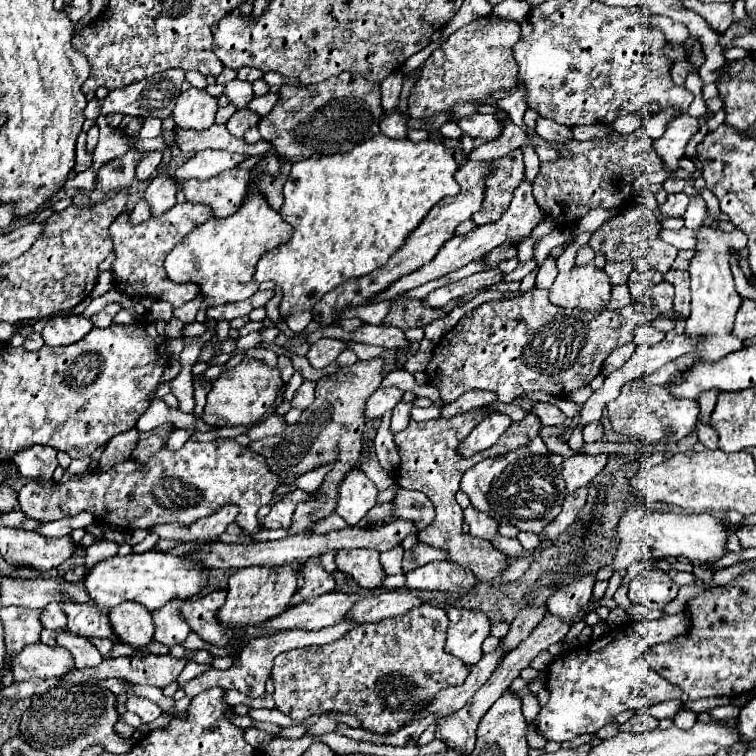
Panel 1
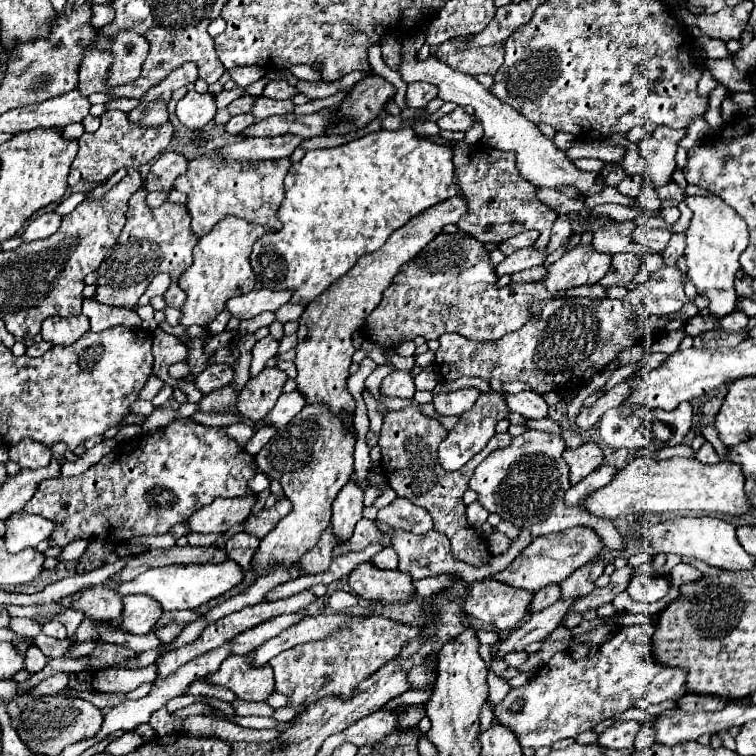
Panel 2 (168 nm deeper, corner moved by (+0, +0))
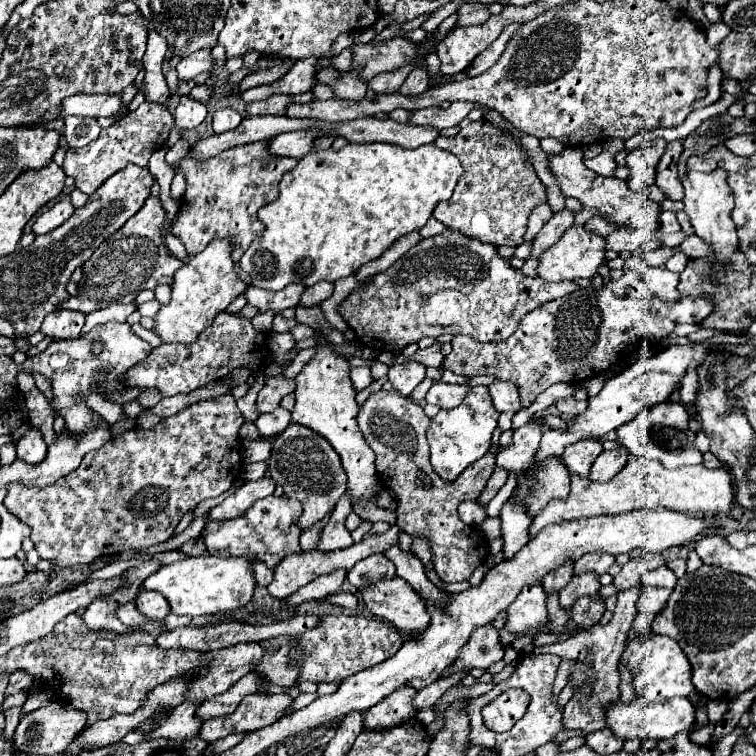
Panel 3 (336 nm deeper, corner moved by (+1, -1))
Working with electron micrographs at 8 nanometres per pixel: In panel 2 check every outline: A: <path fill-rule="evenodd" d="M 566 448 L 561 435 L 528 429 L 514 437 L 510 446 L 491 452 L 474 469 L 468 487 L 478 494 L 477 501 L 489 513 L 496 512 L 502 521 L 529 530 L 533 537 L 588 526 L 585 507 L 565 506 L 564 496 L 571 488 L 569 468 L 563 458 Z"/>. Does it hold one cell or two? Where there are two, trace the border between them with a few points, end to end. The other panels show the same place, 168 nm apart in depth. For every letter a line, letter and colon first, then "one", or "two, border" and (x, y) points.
A: one

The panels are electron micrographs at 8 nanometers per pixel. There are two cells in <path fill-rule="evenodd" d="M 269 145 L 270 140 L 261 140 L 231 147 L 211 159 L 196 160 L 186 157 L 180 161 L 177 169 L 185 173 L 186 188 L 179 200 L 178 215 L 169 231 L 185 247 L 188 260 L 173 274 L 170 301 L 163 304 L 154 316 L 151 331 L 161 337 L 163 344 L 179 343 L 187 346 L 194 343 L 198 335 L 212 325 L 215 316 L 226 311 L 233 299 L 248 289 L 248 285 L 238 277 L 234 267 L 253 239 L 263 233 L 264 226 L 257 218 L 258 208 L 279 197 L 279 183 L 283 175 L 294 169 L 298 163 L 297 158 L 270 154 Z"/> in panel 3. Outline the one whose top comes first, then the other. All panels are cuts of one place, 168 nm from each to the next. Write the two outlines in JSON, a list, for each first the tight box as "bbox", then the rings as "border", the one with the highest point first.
[{"bbox":[169,140,298,264],"border":[[[261,140],[260,142],[231,147],[231,149],[222,151],[220,155],[211,159],[196,160],[186,157],[180,161],[177,169],[185,173],[186,188],[184,195],[179,200],[178,215],[169,231],[181,241],[188,258],[197,256],[214,239],[229,239],[231,260],[238,264],[253,239],[263,233],[264,226],[257,218],[257,210],[262,207],[262,204],[275,201],[279,197],[279,183],[283,175],[294,169],[298,163],[297,158],[270,154],[269,145],[270,140]]]},{"bbox":[151,239,248,346],"border":[[[214,239],[197,256],[188,258],[173,274],[170,301],[154,316],[151,331],[161,337],[163,344],[179,343],[185,346],[197,341],[198,335],[206,327],[212,325],[215,316],[227,307],[233,299],[248,289],[234,270],[235,263],[231,260],[229,239]]]}]

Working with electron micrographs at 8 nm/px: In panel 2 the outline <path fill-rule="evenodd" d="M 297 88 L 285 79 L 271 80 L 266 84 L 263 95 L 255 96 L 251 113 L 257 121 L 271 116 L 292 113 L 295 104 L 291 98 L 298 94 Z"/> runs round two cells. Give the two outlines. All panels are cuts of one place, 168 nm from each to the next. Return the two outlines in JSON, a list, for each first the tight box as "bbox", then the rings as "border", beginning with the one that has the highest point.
[{"bbox":[263,79,298,100],"border":[[[285,79],[271,80],[263,90],[264,96],[274,100],[291,100],[298,93],[297,88],[290,85]]]},{"bbox":[251,95,295,121],"border":[[[261,95],[254,97],[251,113],[259,121],[271,116],[292,113],[294,108],[295,104],[291,100],[274,100],[273,98]]]}]

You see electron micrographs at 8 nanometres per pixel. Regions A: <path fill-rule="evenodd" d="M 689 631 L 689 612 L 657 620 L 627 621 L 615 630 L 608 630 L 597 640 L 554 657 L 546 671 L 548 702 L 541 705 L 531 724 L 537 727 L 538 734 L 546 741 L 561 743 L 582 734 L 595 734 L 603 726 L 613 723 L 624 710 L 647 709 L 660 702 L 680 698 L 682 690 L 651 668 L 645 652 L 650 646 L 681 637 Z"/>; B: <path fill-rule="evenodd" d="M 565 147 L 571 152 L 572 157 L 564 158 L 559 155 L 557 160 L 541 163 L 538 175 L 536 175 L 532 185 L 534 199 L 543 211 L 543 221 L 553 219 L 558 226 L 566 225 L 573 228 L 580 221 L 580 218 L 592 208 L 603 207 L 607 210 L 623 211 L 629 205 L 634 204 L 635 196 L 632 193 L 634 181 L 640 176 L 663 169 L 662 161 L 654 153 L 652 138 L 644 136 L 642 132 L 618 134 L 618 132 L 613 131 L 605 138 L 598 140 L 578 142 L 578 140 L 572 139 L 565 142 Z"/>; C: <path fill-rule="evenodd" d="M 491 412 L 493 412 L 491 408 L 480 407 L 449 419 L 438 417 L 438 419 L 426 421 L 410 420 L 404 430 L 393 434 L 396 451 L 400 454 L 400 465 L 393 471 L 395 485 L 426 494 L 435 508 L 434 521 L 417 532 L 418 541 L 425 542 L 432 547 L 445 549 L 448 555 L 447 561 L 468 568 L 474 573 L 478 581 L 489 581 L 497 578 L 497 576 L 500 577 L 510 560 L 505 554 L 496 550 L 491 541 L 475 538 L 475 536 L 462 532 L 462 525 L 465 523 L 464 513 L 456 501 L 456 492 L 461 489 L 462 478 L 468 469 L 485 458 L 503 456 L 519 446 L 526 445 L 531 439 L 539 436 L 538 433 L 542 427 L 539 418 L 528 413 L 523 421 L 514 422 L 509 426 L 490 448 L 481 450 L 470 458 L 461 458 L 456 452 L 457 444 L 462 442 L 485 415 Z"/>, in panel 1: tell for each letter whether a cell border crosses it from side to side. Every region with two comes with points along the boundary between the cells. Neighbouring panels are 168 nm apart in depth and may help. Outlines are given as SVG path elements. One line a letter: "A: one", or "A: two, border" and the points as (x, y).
A: one
B: one
C: one

